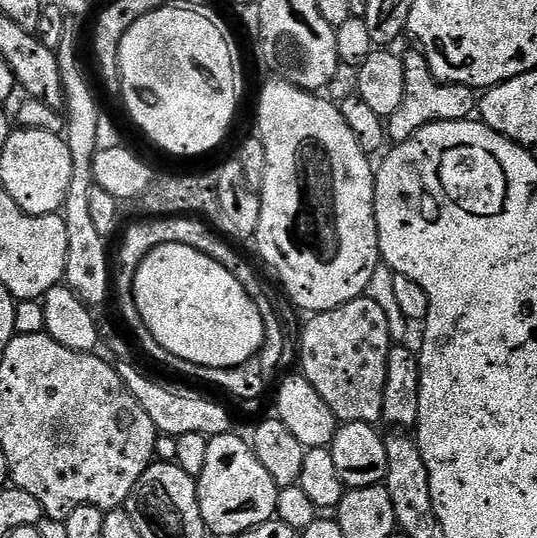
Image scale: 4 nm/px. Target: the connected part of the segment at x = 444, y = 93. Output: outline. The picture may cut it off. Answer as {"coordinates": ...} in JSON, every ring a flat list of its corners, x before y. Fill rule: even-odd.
{"coordinates":[[418,49,402,52,401,58,405,69,405,97,397,113,393,113,386,120,387,138,392,144,409,141,419,129,433,125,434,122,461,122,470,120,476,114,476,88,460,83,444,83,436,77,429,61]]}

